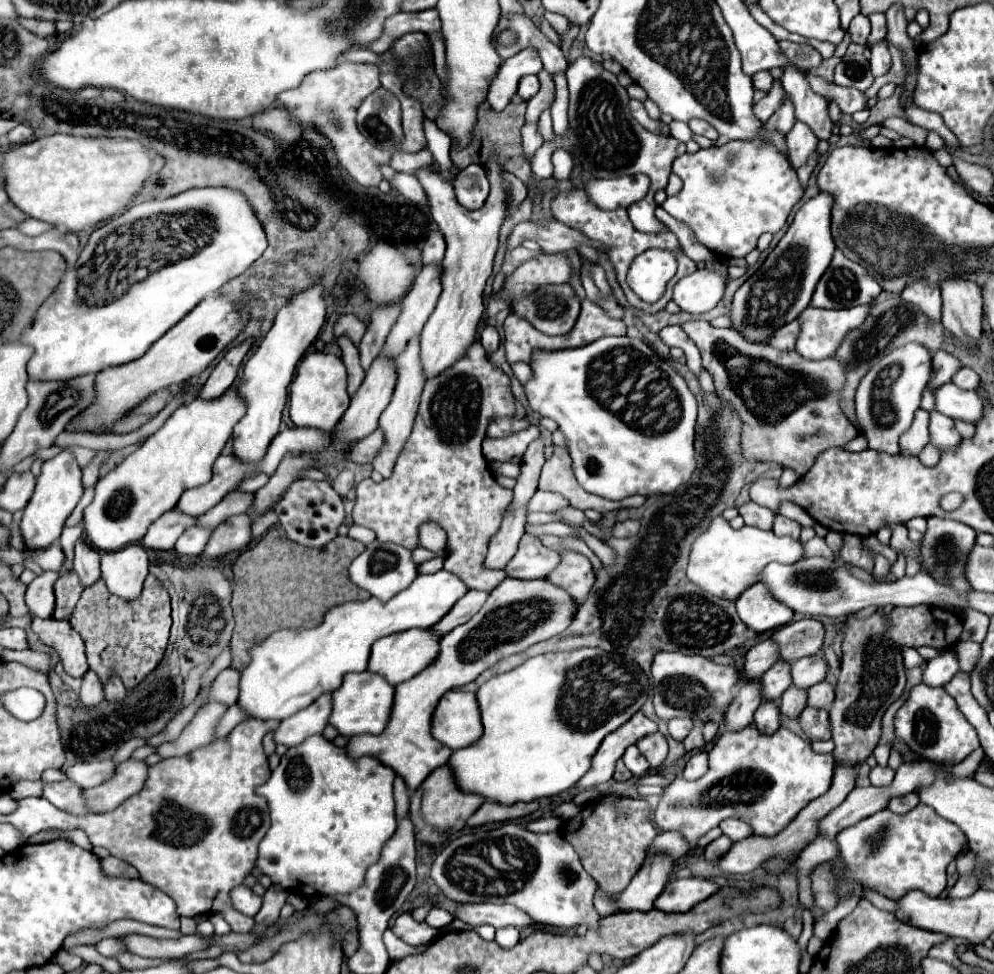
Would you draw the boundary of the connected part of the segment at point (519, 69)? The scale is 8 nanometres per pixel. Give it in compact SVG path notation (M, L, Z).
M527 48L527 50L521 50L519 54L507 58L493 84L491 84L491 90L489 90L489 104L495 112L501 112L505 110L505 106L511 102L511 98L517 94L517 84L523 76L527 74L537 74L539 70L543 68L539 56L537 56L537 50L533 48Z

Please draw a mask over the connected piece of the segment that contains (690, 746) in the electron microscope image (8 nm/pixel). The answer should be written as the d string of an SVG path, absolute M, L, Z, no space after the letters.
M695 724L695 726L693 726L693 730L691 730L691 734L683 740L683 746L685 746L685 750L687 750L687 752L689 752L689 750L697 750L697 748L703 748L703 746L705 746L703 736L701 736L701 726L703 726L703 724Z

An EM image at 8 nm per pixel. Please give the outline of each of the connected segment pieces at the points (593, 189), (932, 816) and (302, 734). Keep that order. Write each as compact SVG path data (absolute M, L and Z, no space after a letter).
M645 174L613 178L613 180L599 180L591 178L583 190L587 192L589 200L593 200L603 210L617 210L627 208L629 204L641 200L649 190L649 178Z
M917 804L907 814L895 814L891 810L875 812L869 818L863 818L857 824L841 830L835 840L839 842L839 856L845 866L845 876L891 900L897 900L897 896L903 896L909 890L923 890L927 896L939 896L945 890L947 864L963 850L967 842L965 834L955 824L937 816L937 812L927 804Z
M331 692L321 694L313 704L281 722L281 726L275 730L275 742L291 748L313 734L321 734L331 716L331 708Z

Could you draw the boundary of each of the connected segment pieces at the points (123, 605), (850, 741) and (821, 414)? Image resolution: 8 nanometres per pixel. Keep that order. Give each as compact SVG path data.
M149 574L145 578L141 596L135 600L123 600L113 596L99 578L95 584L85 588L69 622L81 634L87 646L89 668L97 672L101 684L105 684L109 676L117 674L125 688L133 690L163 660L171 630L169 592L153 574Z
M929 604L915 608L895 608L891 620L883 618L879 612L855 620L847 618L843 630L843 658L841 674L835 690L835 702L831 706L829 718L833 726L833 756L841 764L859 764L873 754L873 748L881 738L881 718L885 710L903 694L905 690L905 666L903 666L903 648L933 646L937 650L951 648L959 642L963 624L957 612L941 610Z
M687 322L683 324L687 336L697 344L703 358L703 368L713 376L717 394L729 402L731 408L743 420L743 456L747 460L773 460L779 462L783 468L793 468L799 474L805 474L815 458L835 446L845 446L857 436L855 426L843 416L839 410L839 398L843 388L845 368L835 358L825 360L805 360L797 356L795 350L775 350L767 344L757 344L735 332L733 328L713 328L709 322Z

